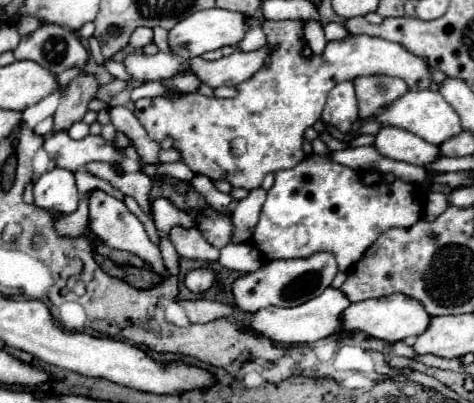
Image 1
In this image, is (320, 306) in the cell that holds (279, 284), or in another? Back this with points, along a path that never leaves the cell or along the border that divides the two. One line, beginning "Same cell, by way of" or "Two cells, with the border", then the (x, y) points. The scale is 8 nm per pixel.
Two cells, with the border (252, 313), (263, 310), (268, 306), (286, 308), (300, 306), (300, 304), (320, 296), (326, 288), (331, 287)

